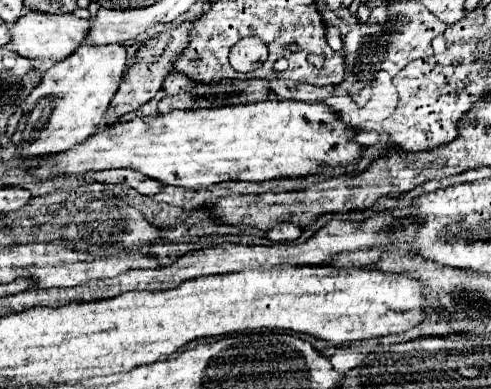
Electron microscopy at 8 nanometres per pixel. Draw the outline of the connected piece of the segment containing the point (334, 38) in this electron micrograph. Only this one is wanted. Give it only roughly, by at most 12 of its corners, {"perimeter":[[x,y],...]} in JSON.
{"perimeter":[[328,25],[328,45],[334,51],[342,49],[340,29]]}

